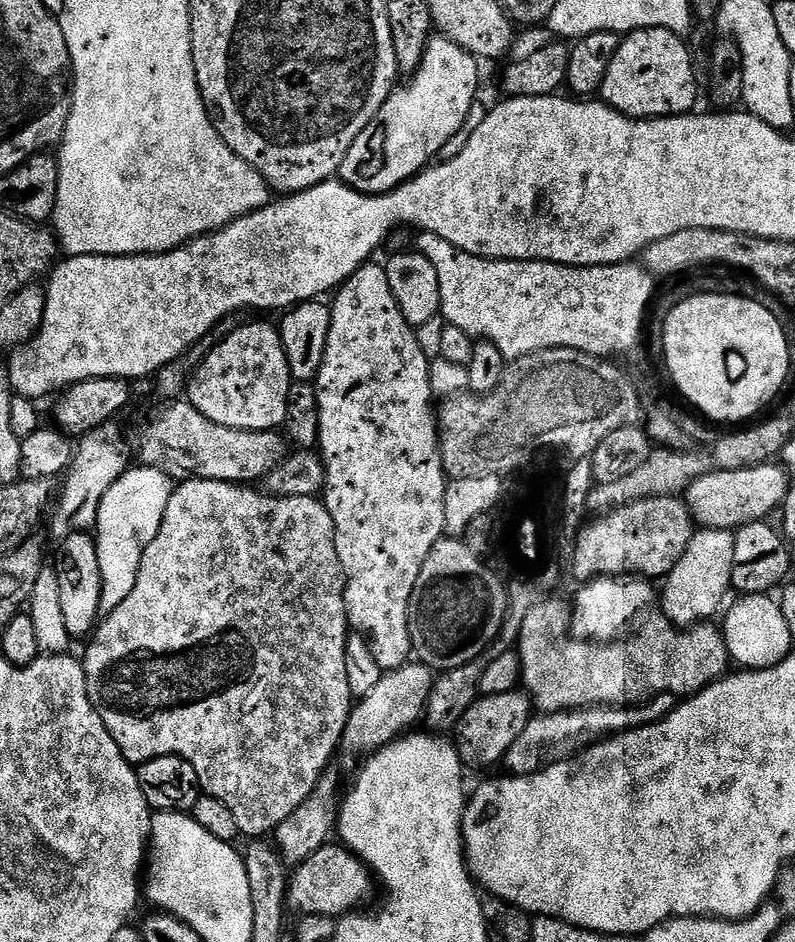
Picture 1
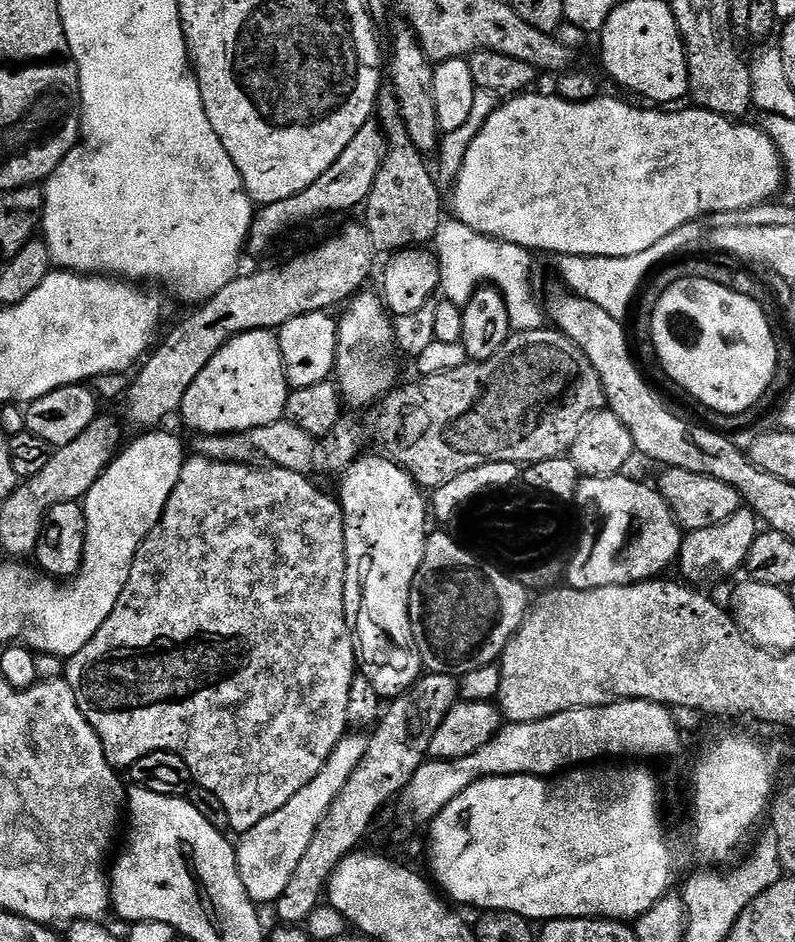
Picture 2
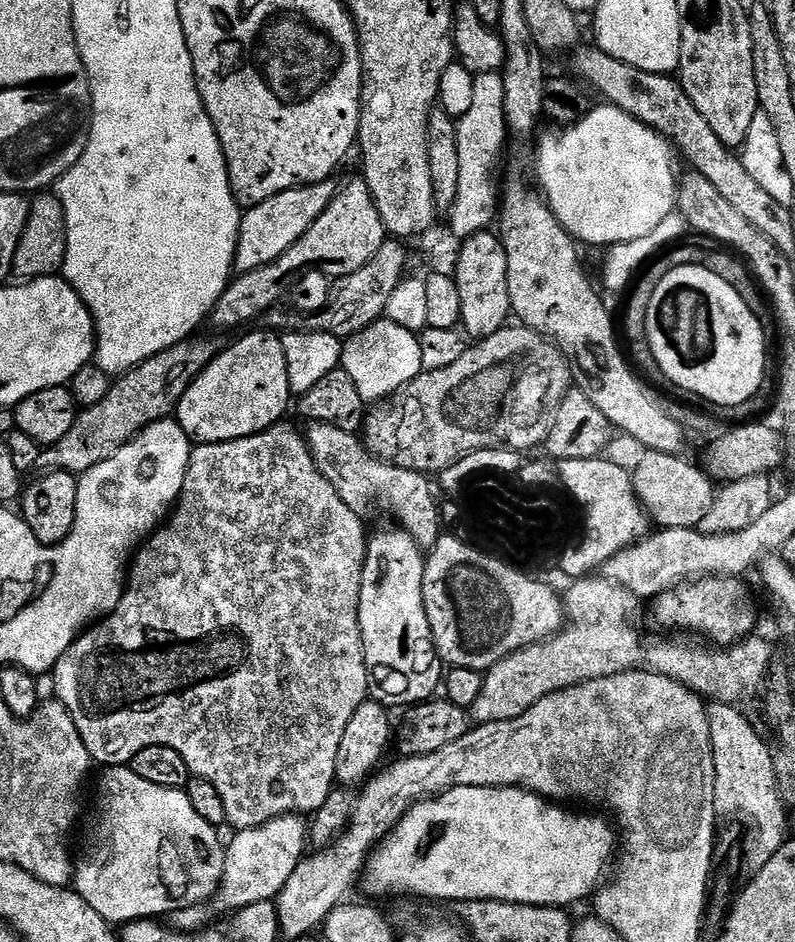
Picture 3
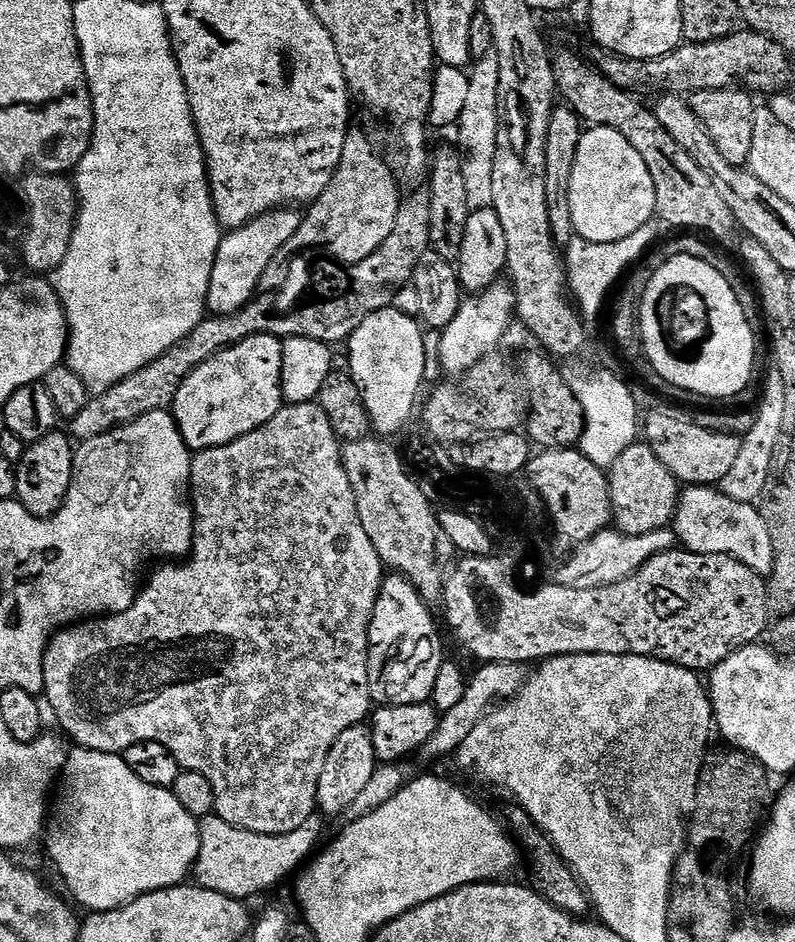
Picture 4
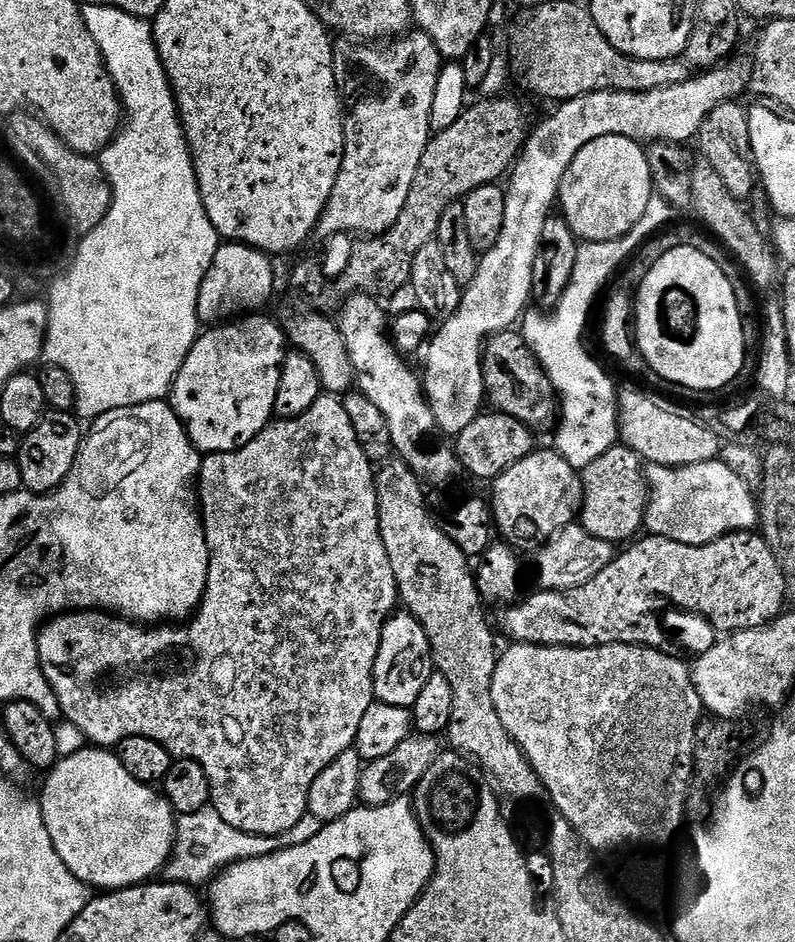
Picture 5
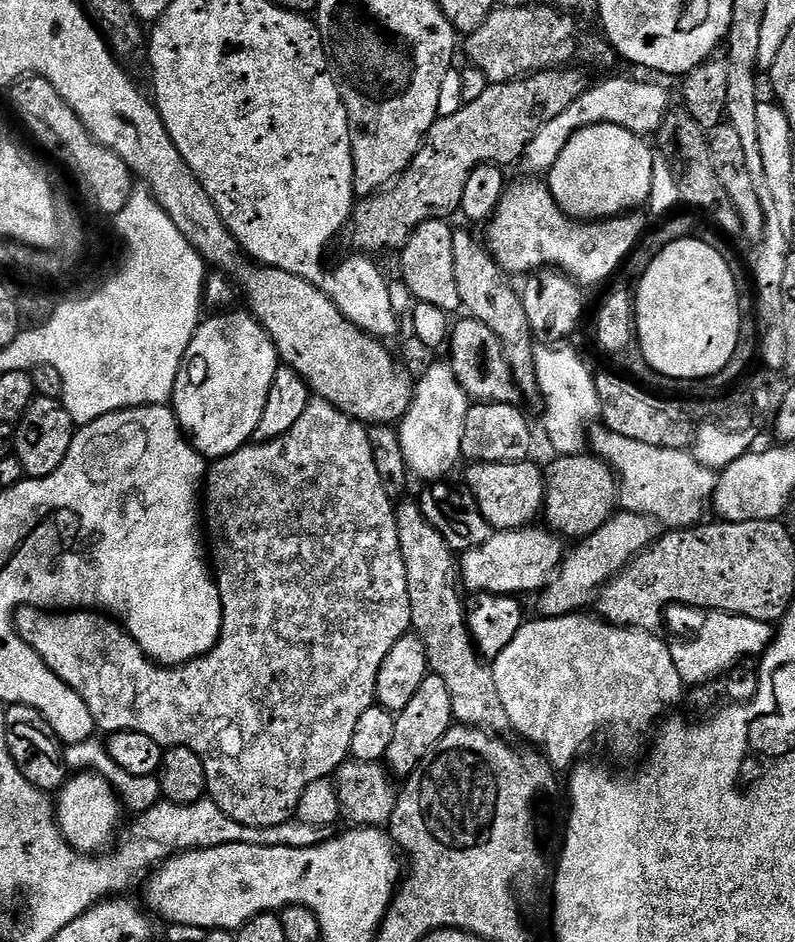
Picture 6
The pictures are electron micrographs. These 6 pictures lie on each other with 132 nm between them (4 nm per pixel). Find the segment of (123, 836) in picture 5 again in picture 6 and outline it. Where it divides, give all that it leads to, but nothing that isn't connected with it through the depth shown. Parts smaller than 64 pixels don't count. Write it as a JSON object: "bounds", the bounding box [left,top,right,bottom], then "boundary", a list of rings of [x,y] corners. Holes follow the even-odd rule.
{"bounds":[54,770,122,854],"boundary":[[[91,770],[69,775],[54,800],[56,823],[69,846],[81,854],[100,854],[117,839],[122,803],[109,781]]]}

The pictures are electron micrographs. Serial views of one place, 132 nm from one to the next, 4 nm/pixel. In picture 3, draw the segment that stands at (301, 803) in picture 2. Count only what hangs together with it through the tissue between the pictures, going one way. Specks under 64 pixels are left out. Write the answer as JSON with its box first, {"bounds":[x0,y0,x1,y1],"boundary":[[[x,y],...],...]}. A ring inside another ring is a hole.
{"bounds":[214,813,308,913],"boundary":[[[292,813],[272,819],[260,827],[239,829],[225,847],[223,877],[214,905],[231,913],[255,902],[273,901],[306,854],[308,824],[303,820],[301,815]]]}

